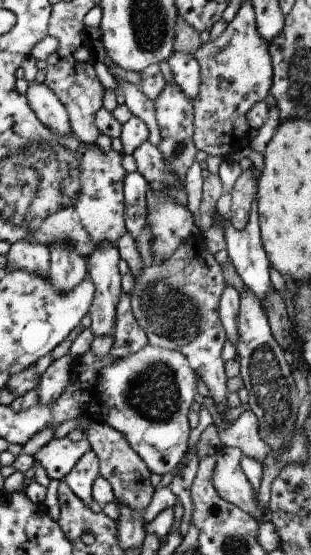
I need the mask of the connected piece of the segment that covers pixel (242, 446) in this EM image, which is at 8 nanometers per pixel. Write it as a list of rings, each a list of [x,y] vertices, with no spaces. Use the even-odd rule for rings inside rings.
[[[197,393],[194,401],[207,408],[213,419],[213,424],[217,426],[217,434],[219,434],[219,440],[224,447],[239,448],[242,454],[249,458],[255,458],[257,462],[263,462],[269,456],[271,448],[261,440],[258,433],[257,416],[251,410],[242,412],[241,416],[229,428],[223,428],[221,413],[215,408],[212,398]]]

